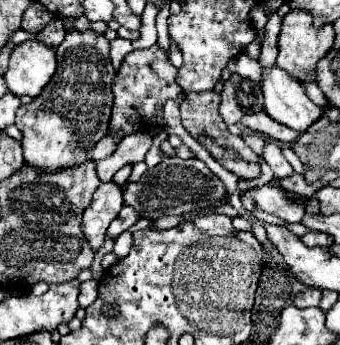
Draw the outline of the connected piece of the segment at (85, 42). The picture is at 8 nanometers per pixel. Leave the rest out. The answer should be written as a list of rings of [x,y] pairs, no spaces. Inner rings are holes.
[[[71,31],[57,47],[57,71],[43,93],[29,105],[17,109],[17,129],[21,131],[21,147],[25,163],[57,173],[89,161],[89,149],[109,133],[113,93],[111,83],[115,69],[109,59],[109,41],[97,31]]]

